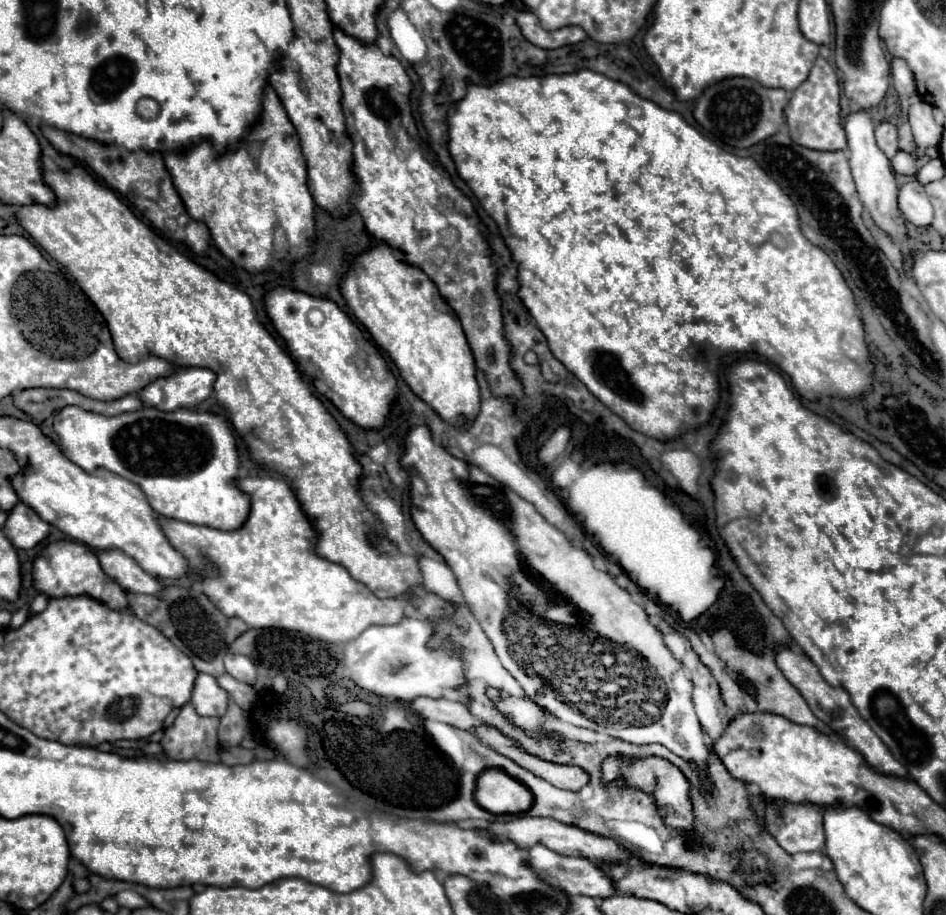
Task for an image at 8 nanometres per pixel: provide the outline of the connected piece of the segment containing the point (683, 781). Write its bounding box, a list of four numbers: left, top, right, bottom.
[603,755,695,833]

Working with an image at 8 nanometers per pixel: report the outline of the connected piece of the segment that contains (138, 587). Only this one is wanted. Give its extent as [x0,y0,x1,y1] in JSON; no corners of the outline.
[97,549,163,593]

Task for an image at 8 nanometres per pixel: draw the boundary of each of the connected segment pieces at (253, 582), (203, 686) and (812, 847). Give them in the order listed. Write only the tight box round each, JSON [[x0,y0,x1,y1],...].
[[159,475,409,643],[189,673,227,717],[765,801,825,855]]

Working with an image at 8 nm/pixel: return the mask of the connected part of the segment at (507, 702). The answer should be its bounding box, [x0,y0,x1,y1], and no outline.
[487,687,559,741]

